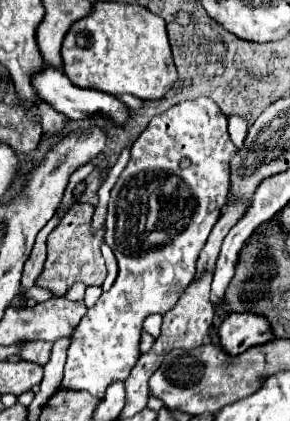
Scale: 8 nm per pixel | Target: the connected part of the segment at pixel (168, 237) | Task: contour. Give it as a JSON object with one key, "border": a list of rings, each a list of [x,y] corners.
{"border":[[[209,97],[183,101],[165,113],[151,119],[147,129],[131,147],[131,159],[117,179],[105,221],[105,243],[113,249],[119,275],[109,291],[87,311],[73,333],[73,343],[67,349],[69,363],[65,363],[65,375],[61,389],[89,391],[93,397],[103,397],[105,389],[115,381],[125,381],[135,361],[139,359],[141,325],[147,315],[169,311],[195,275],[195,261],[203,249],[213,225],[217,223],[221,209],[229,193],[229,161],[237,149],[227,133],[227,117],[219,105]]]}

